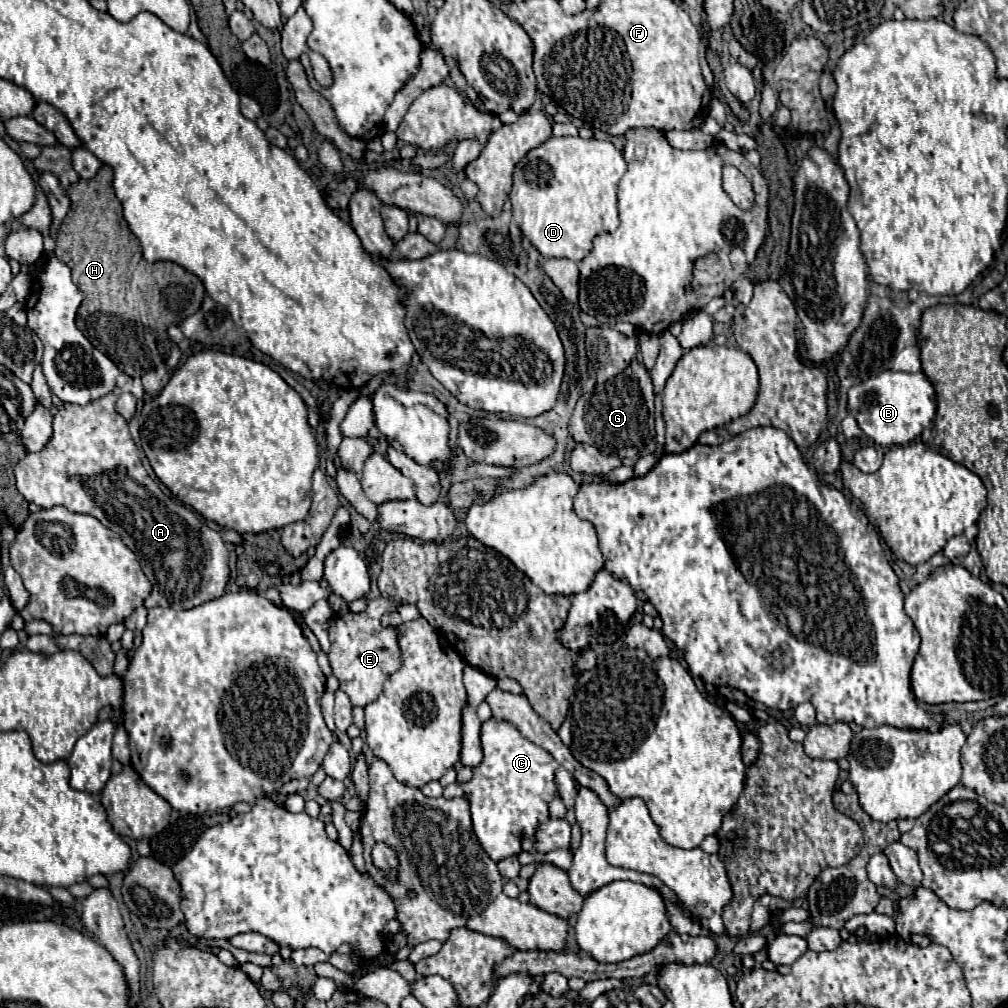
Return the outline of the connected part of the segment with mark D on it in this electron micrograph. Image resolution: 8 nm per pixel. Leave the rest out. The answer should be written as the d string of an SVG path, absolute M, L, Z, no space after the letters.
M549 137L543 145L531 149L515 167L513 173L513 189L509 193L511 199L513 221L519 225L519 229L523 231L523 235L531 241L531 245L543 255L543 257L565 257L565 259L573 259L575 263L579 263L581 259L585 259L593 247L593 237L599 233L609 233L615 231L619 227L619 217L617 217L617 183L621 181L623 173L627 171L627 163L623 159L623 153L619 149L615 149L615 145L611 141L597 141L597 139L581 139L581 137Z

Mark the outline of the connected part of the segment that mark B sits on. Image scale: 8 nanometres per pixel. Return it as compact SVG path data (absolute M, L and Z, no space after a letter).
M883 371L849 389L849 413L857 419L863 433L877 445L903 445L921 435L923 429L931 427L937 409L933 385L919 373L897 373Z

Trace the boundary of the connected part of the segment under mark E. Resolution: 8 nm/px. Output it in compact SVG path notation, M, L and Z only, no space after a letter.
M379 597L379 599L371 599L367 609L359 615L355 613L335 615L329 621L329 641L331 641L331 649L327 653L329 665L333 669L333 675L339 679L339 689L345 691L351 703L357 707L365 707L367 703L373 703L379 697L387 675L397 671L401 665L401 651L397 643L399 631L397 627L381 625L381 615L397 607L399 605L395 601Z

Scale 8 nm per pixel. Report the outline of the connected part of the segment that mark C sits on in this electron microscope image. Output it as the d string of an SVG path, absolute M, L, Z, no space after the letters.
M485 721L481 727L481 745L483 761L473 769L473 777L465 783L455 781L447 785L443 797L469 797L475 835L487 855L493 861L501 861L523 851L521 837L527 837L531 843L537 841L537 823L549 819L549 803L559 795L555 785L559 763L507 721Z

